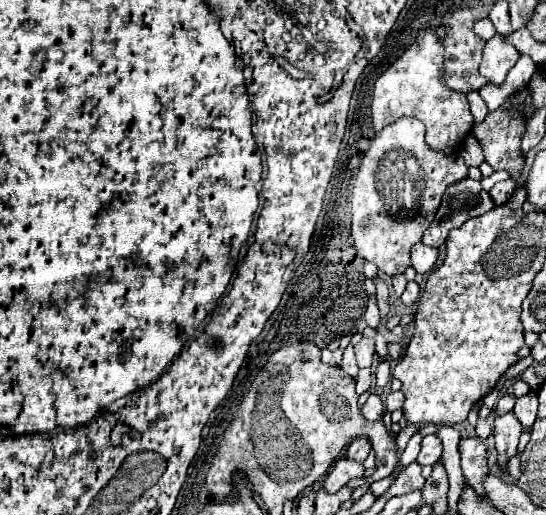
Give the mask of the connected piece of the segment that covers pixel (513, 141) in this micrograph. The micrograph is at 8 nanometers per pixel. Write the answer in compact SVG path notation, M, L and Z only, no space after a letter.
M505 106L487 114L487 118L471 130L471 134L483 146L485 160L491 164L491 168L507 170L513 178L521 174L525 164L523 156L519 154L523 132L525 120L521 120L521 116L509 116Z

